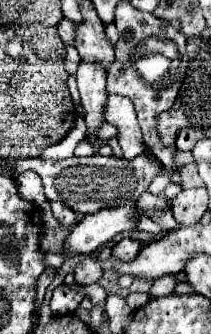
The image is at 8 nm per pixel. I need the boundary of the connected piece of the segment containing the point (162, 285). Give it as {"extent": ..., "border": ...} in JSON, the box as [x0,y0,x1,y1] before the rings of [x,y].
{"extent":[150,277,176,297],"border":[[[160,277],[152,283],[150,287],[150,297],[162,297],[162,295],[168,295],[174,291],[174,285],[176,285],[176,279],[174,277]]]}

